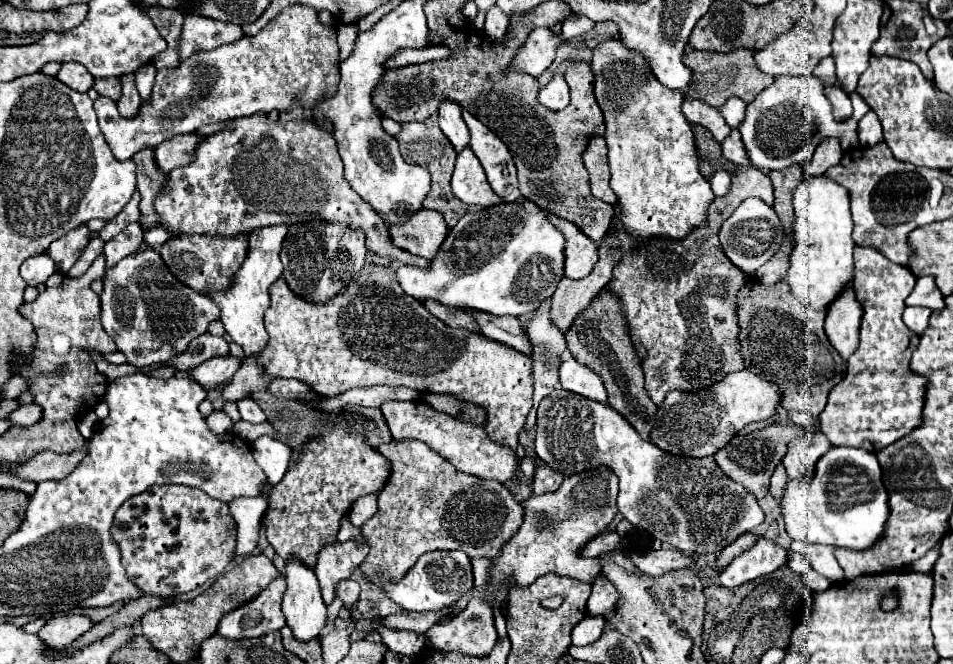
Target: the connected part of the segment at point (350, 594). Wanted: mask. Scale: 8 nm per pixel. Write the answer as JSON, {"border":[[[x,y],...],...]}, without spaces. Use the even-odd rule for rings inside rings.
{"border":[[[342,579],[336,587],[334,587],[334,595],[344,603],[346,609],[350,609],[356,601],[358,601],[358,595],[360,595],[360,585],[352,579]]]}

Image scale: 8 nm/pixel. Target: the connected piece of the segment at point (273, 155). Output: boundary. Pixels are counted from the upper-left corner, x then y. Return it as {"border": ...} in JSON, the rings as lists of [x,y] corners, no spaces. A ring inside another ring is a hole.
{"border":[[[266,113],[230,119],[226,129],[200,139],[188,165],[176,167],[166,175],[166,183],[154,199],[154,209],[160,217],[160,227],[172,237],[236,237],[268,225],[314,219],[340,223],[364,231],[370,253],[390,257],[402,265],[430,267],[430,261],[394,245],[388,225],[346,185],[332,133],[306,117],[288,123],[272,121]]]}

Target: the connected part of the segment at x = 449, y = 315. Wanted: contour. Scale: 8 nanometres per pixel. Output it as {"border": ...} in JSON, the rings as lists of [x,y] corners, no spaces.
{"border":[[[426,299],[426,301],[424,301],[424,307],[426,307],[432,315],[436,315],[440,321],[448,323],[450,327],[464,327],[464,329],[468,329],[468,331],[478,331],[478,325],[476,325],[476,321],[472,319],[472,315],[464,313],[462,309],[446,307],[446,305],[442,305],[442,303],[436,303],[434,299]]]}

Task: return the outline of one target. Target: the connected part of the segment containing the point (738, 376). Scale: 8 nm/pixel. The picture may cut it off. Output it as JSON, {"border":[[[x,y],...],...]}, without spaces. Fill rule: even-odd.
{"border":[[[738,371],[724,377],[720,383],[712,385],[708,391],[698,393],[682,393],[672,391],[658,405],[658,415],[654,429],[650,433],[650,441],[656,443],[660,449],[674,453],[674,455],[688,455],[688,457],[708,457],[722,449],[736,431],[752,421],[770,419],[776,415],[780,407],[782,391],[776,383],[760,379],[752,371]]]}

